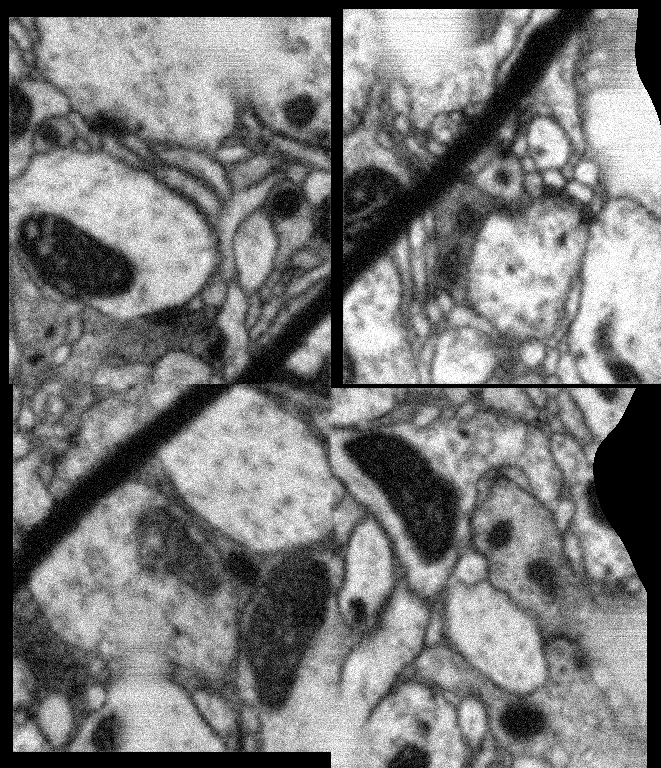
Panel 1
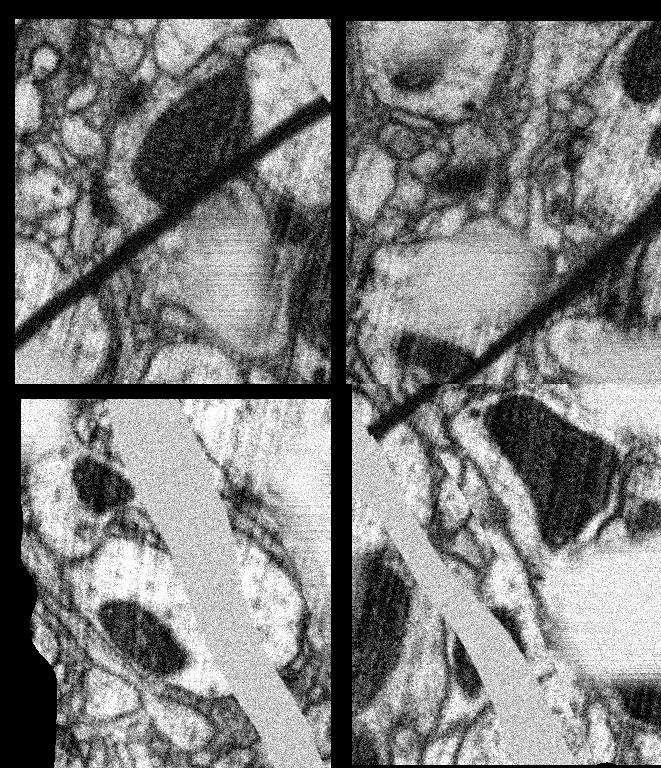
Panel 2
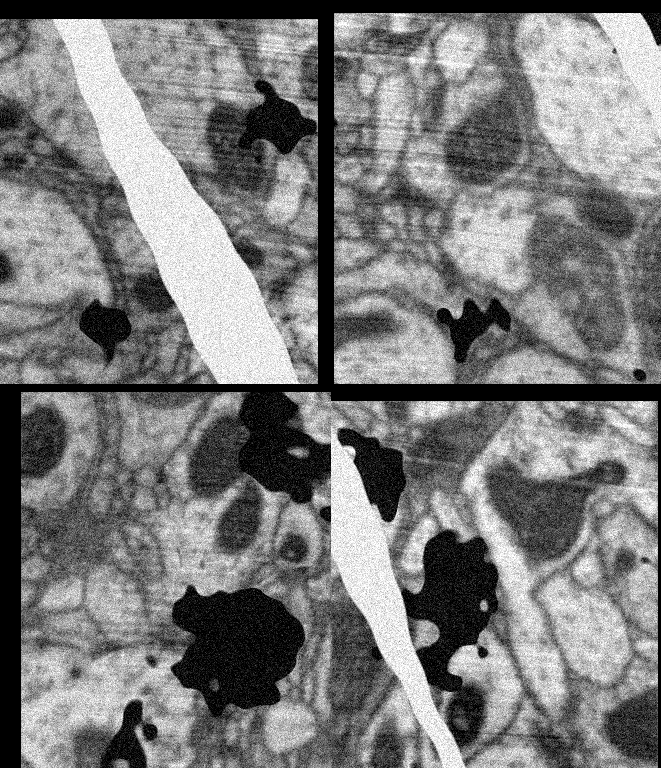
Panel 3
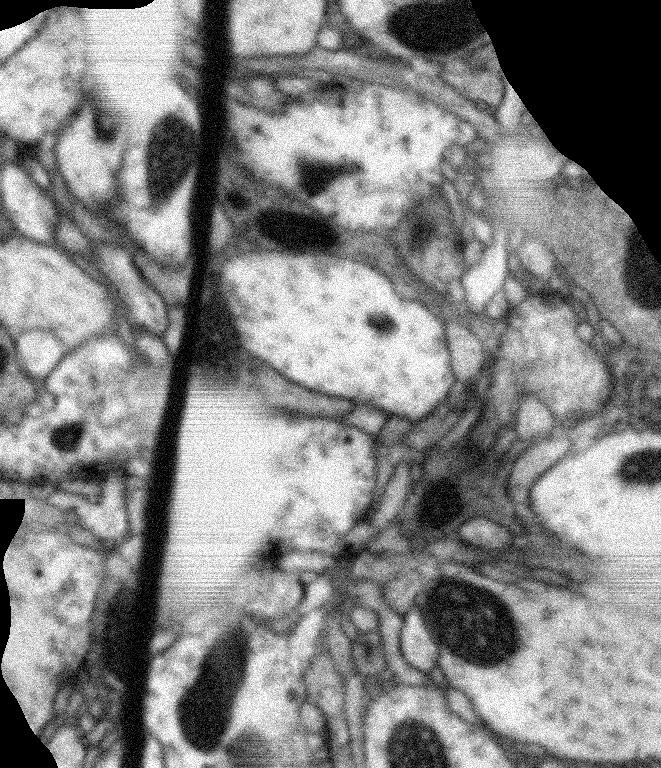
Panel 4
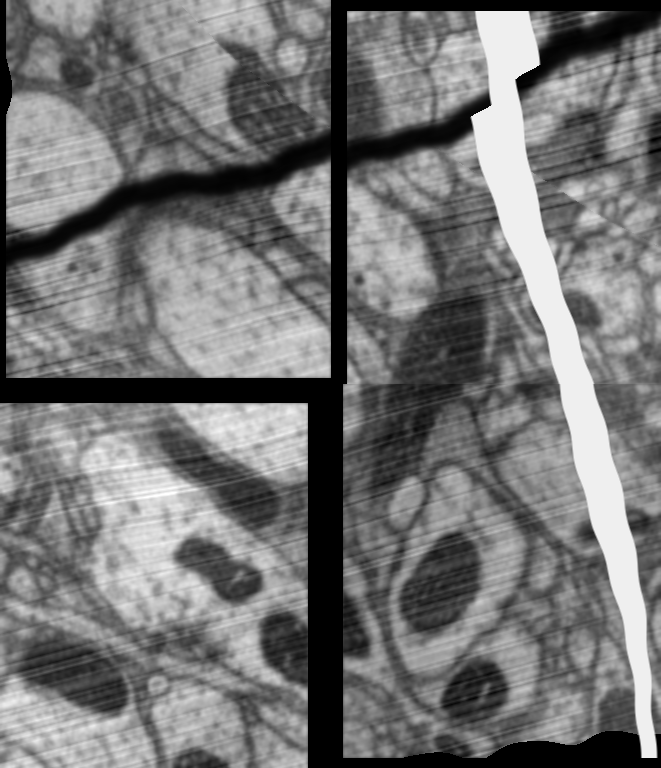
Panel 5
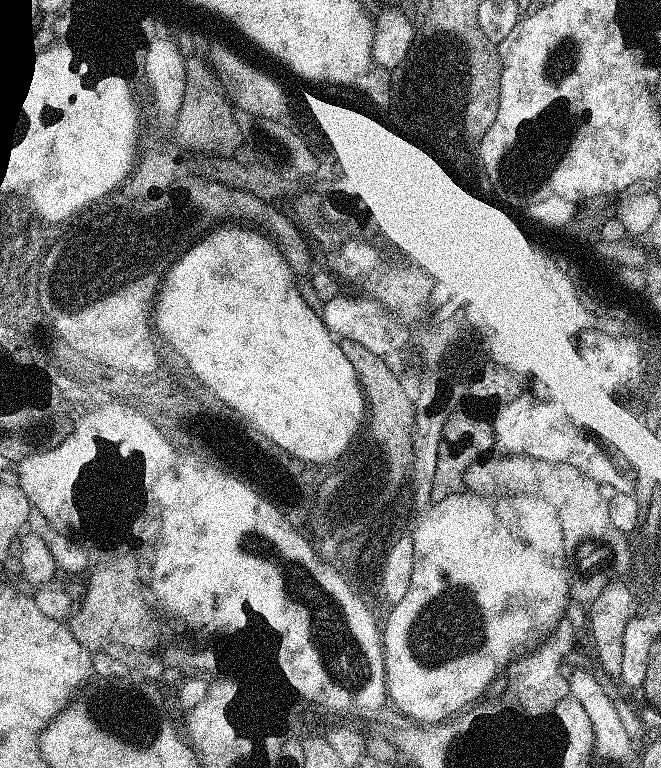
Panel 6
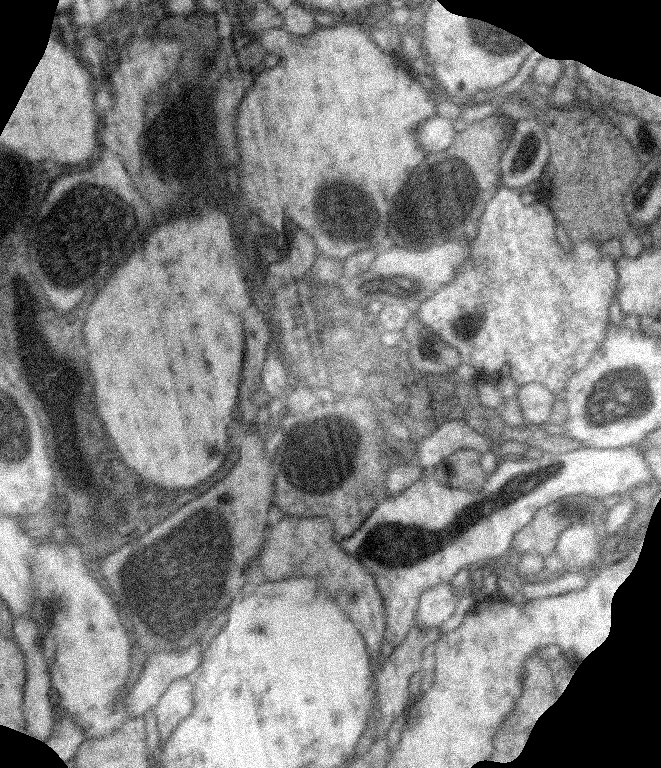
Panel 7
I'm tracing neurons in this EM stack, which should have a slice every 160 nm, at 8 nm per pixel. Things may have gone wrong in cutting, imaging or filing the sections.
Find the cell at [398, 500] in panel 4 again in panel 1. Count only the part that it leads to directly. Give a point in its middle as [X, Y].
[178, 376]

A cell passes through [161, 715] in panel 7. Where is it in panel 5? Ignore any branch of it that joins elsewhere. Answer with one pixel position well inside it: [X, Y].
[406, 500]

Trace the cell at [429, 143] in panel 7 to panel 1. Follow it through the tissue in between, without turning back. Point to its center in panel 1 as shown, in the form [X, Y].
[255, 244]

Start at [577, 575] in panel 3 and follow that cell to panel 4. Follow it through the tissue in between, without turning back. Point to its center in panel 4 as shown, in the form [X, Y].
[37, 349]

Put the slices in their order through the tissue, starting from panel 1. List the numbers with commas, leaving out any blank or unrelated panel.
1, 2, 3, 4, 5, 6, 7

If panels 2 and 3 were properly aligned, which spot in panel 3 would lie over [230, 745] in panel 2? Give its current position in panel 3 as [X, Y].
[112, 376]

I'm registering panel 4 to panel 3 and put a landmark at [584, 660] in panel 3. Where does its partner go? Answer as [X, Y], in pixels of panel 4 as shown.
[14, 253]

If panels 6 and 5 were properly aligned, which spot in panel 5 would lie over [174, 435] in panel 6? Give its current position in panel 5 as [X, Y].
[110, 430]

